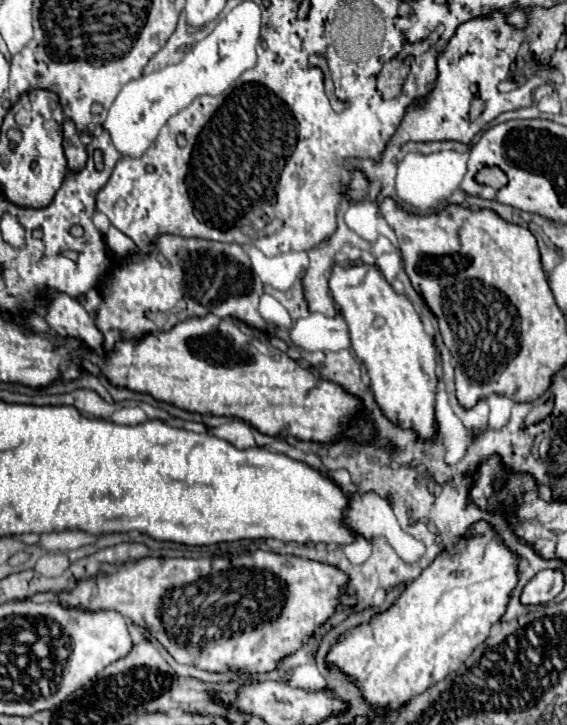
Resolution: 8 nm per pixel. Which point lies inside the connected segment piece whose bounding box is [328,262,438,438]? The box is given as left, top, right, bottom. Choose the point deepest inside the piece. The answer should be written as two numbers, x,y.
401,359

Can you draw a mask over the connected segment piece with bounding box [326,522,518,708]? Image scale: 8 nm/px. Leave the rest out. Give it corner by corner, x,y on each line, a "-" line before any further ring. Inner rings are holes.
478,522
472,526
468,538
462,538
452,548
444,550
412,584
408,584
388,612
376,614
370,624
354,628
348,636
340,636
332,652
326,656
326,662
340,666
354,676
368,702
398,708
460,668
472,650
488,638
490,628
504,614
516,582
518,558
500,544
498,536
486,522

